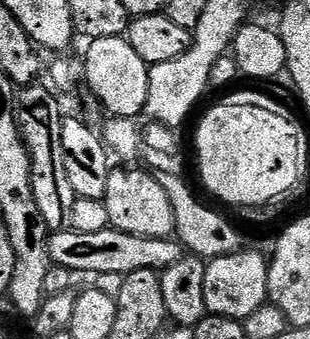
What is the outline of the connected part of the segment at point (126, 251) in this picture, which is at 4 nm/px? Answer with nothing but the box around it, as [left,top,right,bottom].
[49,229,186,277]

